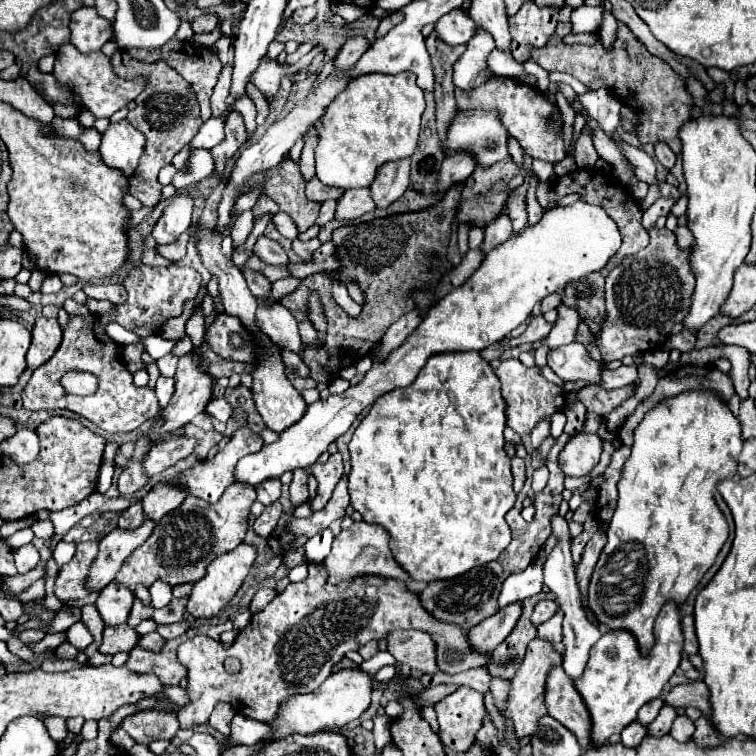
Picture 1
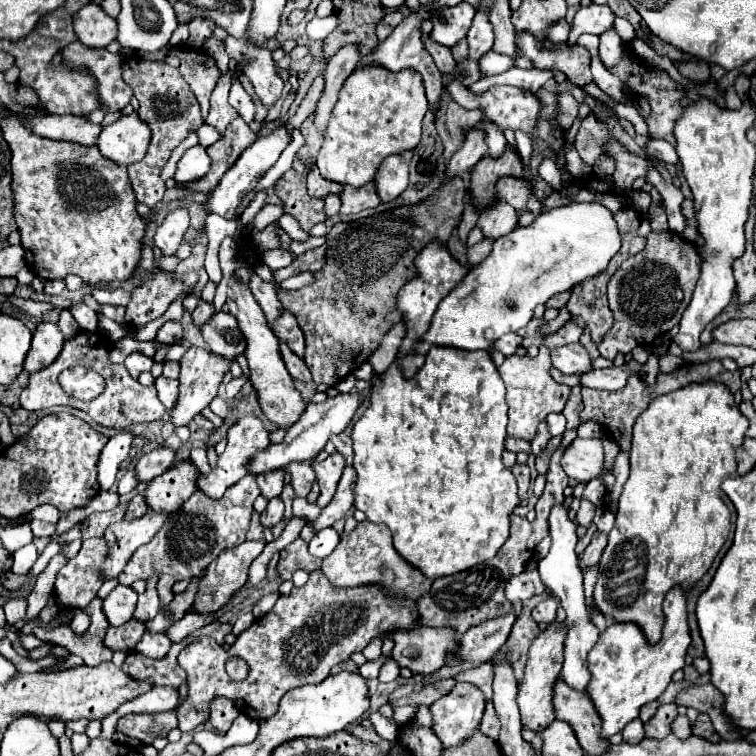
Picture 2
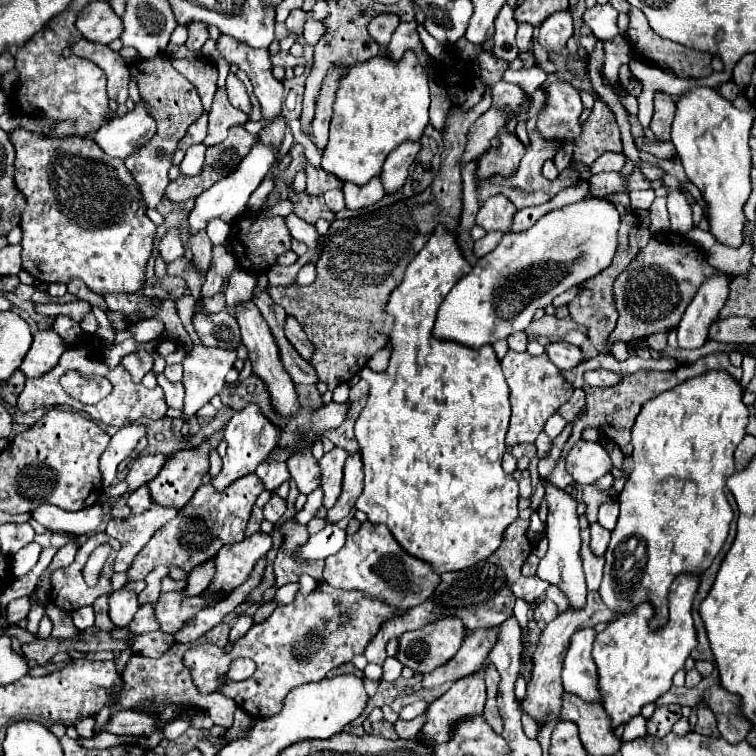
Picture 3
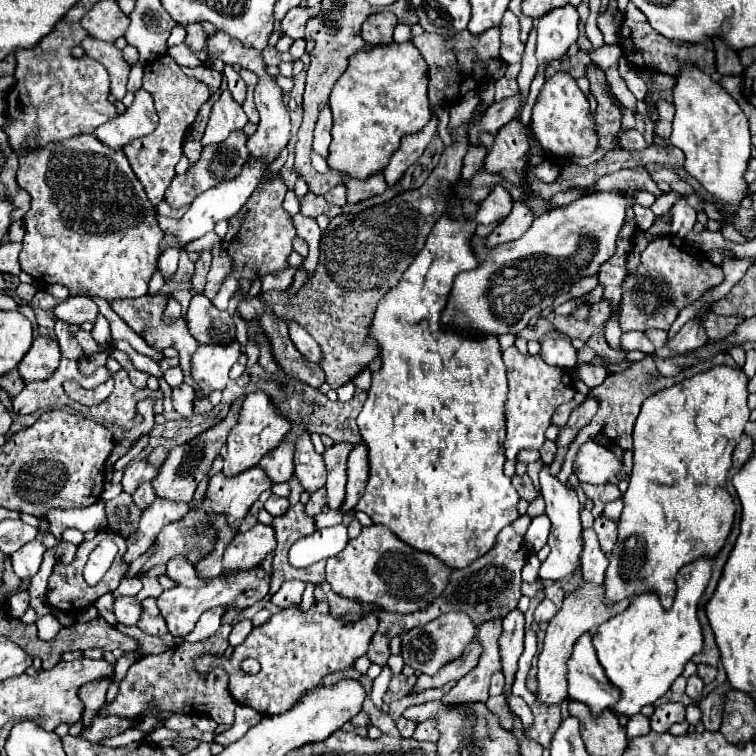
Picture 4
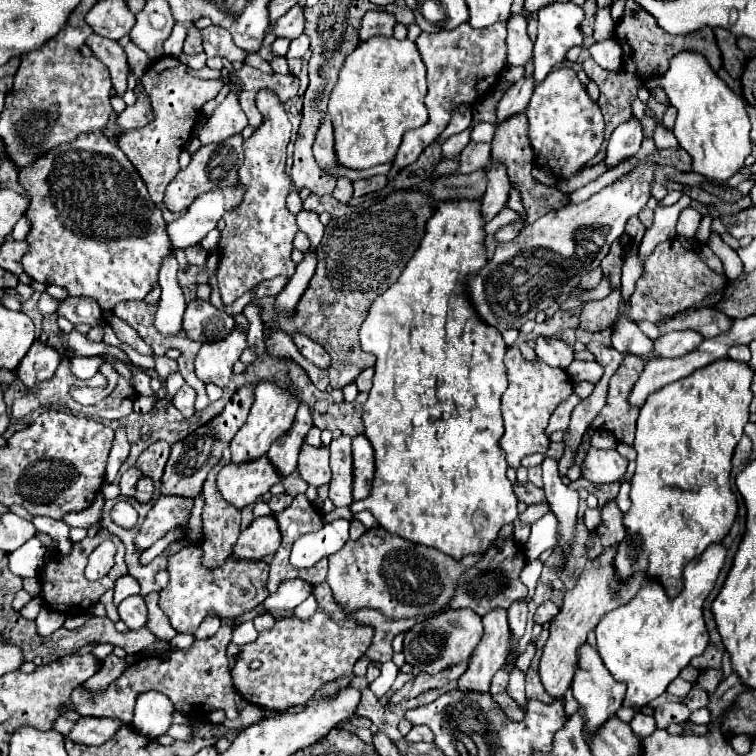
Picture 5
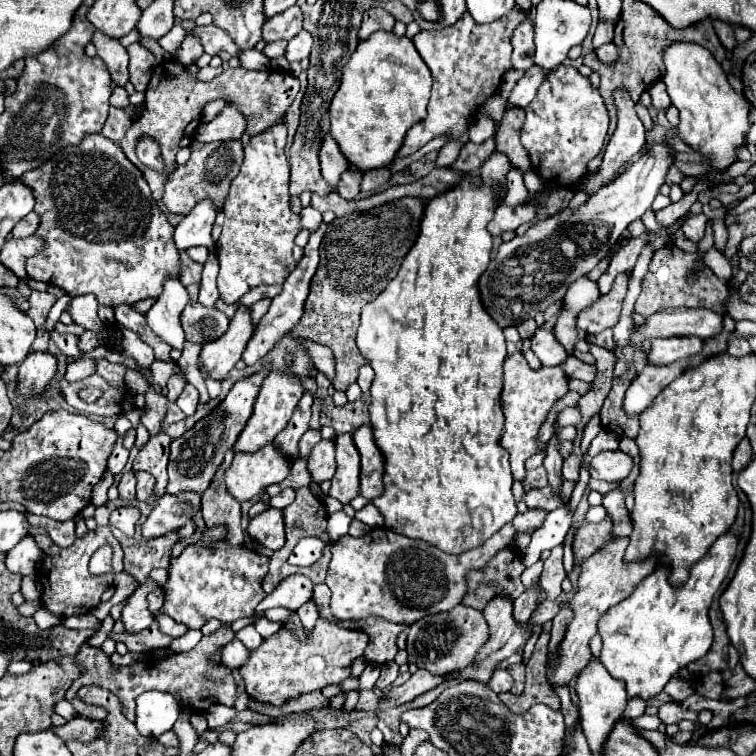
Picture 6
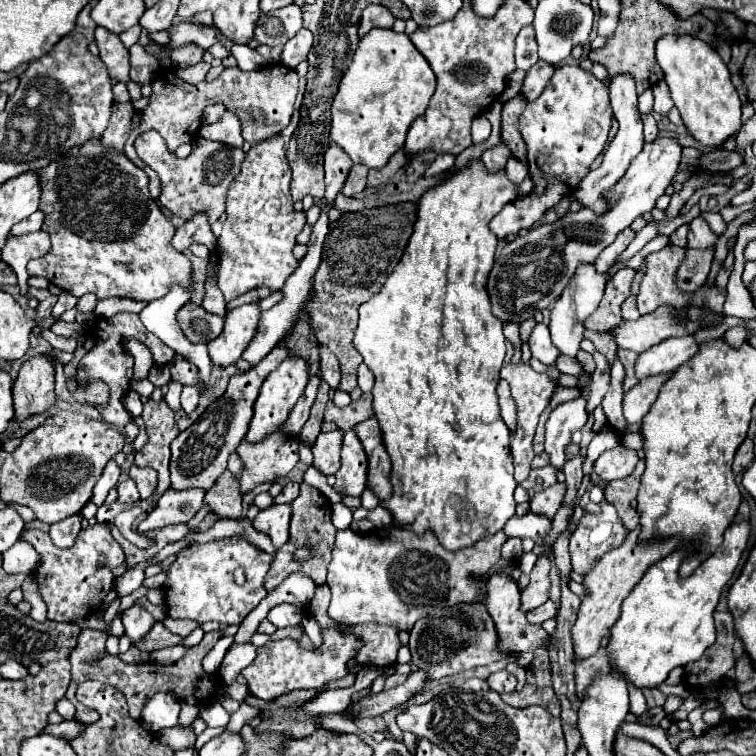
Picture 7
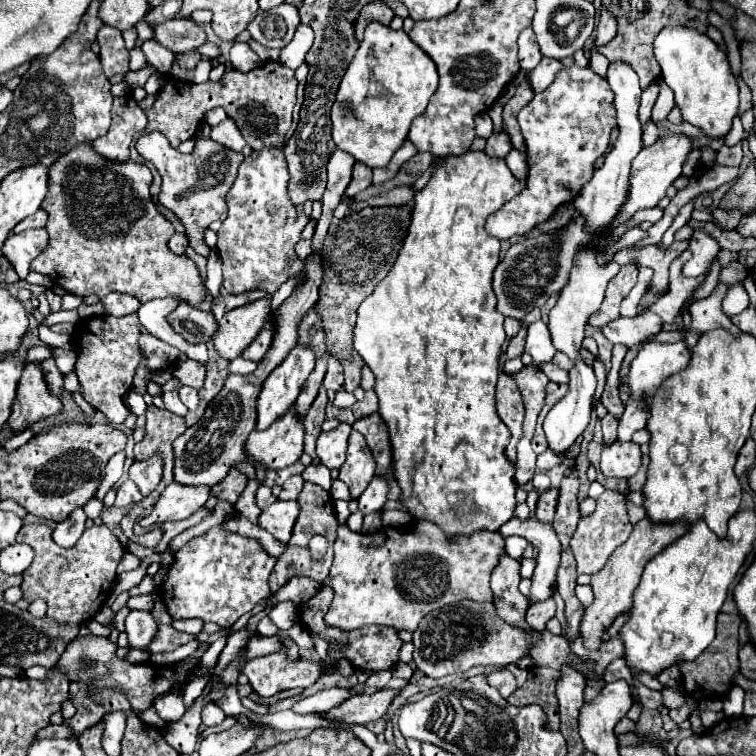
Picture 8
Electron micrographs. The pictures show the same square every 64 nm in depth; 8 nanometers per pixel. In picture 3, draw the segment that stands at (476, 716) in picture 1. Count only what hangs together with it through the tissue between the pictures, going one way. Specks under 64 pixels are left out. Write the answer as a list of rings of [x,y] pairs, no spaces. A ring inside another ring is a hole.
[[[480,668],[474,674],[454,682],[446,694],[442,694],[438,700],[430,704],[430,712],[418,736],[430,738],[436,744],[448,742],[452,724],[456,724],[462,718],[480,714],[484,710],[484,702],[486,702],[486,684],[484,684],[484,668]]]

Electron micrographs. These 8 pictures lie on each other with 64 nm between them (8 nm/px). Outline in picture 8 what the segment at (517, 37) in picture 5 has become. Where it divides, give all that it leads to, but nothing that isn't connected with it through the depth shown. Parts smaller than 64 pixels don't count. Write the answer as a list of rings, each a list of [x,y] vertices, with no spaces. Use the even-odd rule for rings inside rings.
[[[530,28],[522,30],[522,34],[518,38],[518,48],[520,48],[518,58],[520,58],[522,70],[526,70],[526,72],[534,70],[538,66],[538,62],[542,60],[540,46],[538,46],[538,42],[534,38],[534,30],[530,30]]]

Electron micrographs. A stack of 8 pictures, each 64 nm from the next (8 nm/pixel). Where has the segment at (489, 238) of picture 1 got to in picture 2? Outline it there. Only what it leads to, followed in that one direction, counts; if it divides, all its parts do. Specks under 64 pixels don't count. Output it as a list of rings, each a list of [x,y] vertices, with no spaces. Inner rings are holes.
[[[494,202],[494,206],[488,206],[486,210],[480,212],[478,218],[478,228],[484,232],[488,238],[500,238],[510,234],[516,228],[518,222],[518,212],[506,204],[506,202]]]

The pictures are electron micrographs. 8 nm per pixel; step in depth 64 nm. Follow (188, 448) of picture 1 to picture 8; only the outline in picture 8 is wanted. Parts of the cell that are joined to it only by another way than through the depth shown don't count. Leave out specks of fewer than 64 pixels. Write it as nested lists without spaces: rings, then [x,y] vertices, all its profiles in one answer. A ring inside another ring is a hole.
[[[126,480],[126,482],[118,488],[118,496],[116,496],[114,506],[116,506],[116,508],[128,508],[132,502],[138,502],[138,500],[142,500],[142,494],[140,494],[138,486],[136,486],[132,480]]]

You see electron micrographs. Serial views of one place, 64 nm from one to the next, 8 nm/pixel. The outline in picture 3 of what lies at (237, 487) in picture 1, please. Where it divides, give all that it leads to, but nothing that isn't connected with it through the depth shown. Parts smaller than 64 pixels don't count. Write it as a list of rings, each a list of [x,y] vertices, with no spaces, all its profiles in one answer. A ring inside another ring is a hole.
[[[246,474],[234,480],[222,492],[216,492],[212,484],[200,486],[194,498],[180,510],[178,518],[162,526],[152,536],[152,540],[144,546],[144,550],[138,554],[138,558],[130,566],[128,580],[144,580],[146,574],[160,564],[168,568],[182,566],[184,570],[192,570],[194,566],[212,558],[224,544],[240,542],[244,538],[244,528],[248,524],[252,506],[262,490],[264,490],[264,482],[256,474]],[[216,536],[222,540],[222,544],[216,544]]]

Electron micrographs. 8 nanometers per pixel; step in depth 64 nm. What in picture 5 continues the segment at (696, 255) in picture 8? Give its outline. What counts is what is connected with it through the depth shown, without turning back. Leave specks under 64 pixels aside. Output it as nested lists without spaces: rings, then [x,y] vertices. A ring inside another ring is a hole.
[[[686,208],[682,214],[680,214],[680,218],[678,218],[678,224],[676,224],[676,230],[678,230],[678,234],[682,234],[682,236],[696,236],[696,230],[698,230],[698,226],[700,226],[700,220],[702,220],[702,214],[698,212],[698,210],[694,210],[694,208]]]

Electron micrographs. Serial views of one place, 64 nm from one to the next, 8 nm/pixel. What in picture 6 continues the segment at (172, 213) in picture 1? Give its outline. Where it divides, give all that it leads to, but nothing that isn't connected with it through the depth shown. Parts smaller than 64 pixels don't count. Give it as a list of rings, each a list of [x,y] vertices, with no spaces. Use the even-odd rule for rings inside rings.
[[[172,278],[164,282],[162,296],[146,312],[146,324],[150,326],[150,330],[178,350],[182,350],[186,342],[184,330],[180,326],[180,314],[188,302],[188,290],[182,286],[180,280]]]

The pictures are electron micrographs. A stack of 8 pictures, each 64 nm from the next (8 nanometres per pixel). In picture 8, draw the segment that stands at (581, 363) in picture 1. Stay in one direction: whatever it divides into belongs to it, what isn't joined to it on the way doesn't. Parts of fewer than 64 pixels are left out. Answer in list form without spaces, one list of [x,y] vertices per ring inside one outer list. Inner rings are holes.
[[[538,320],[538,322],[534,322],[534,324],[528,326],[528,334],[526,334],[524,350],[532,356],[532,360],[534,360],[536,364],[550,362],[550,360],[554,358],[556,348],[552,346],[548,326],[546,326],[542,320]]]

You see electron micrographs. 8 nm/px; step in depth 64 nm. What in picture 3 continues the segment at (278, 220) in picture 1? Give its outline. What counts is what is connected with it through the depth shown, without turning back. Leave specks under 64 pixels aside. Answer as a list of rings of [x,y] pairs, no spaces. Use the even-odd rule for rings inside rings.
[[[290,214],[290,216],[286,216],[286,226],[290,226],[290,234],[296,238],[296,240],[300,240],[300,242],[304,242],[310,250],[318,250],[318,230],[316,230],[316,226],[314,224],[308,224],[308,222],[304,222],[302,218],[298,218],[296,214]]]

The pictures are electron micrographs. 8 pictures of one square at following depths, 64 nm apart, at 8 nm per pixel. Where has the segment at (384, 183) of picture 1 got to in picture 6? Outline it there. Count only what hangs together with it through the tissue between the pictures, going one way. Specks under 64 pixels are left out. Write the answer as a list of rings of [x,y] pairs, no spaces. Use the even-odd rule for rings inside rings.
[[[514,6],[506,16],[490,24],[478,24],[468,12],[464,12],[456,24],[442,30],[420,30],[412,38],[416,50],[434,76],[434,86],[428,102],[428,116],[408,130],[398,156],[414,154],[438,136],[450,134],[450,140],[458,140],[468,132],[474,114],[492,94],[498,92],[502,76],[512,68],[510,38],[514,34],[514,26],[524,20],[528,20],[528,14],[520,6]]]

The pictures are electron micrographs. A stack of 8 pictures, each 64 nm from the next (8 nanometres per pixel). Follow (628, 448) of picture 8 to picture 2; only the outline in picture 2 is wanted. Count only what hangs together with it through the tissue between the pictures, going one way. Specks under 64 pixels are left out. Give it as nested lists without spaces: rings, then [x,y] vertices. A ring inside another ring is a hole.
[[[576,438],[562,456],[562,468],[580,484],[588,484],[592,478],[604,474],[604,452],[600,440]]]

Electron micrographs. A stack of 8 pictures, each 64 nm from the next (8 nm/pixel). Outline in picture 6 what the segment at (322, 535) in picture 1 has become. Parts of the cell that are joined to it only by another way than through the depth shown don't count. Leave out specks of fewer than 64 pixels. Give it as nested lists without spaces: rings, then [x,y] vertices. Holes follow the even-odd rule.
[[[342,510],[330,514],[328,518],[328,536],[332,542],[336,542],[338,538],[342,538],[344,534],[348,534],[348,526],[350,526],[350,516],[346,516]],[[303,538],[296,544],[296,548],[292,550],[288,562],[296,564],[296,566],[310,566],[322,556],[322,548],[324,548],[322,540],[318,540],[318,538]]]

